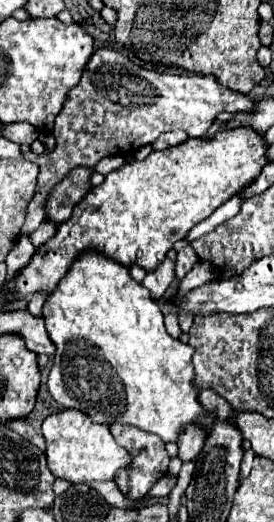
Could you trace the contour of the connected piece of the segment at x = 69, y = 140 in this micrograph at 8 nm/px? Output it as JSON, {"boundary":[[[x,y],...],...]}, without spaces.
{"boundary":[[[97,48],[93,58],[89,58],[89,66],[85,66],[85,74],[81,74],[81,82],[69,92],[65,110],[61,110],[55,120],[55,150],[39,156],[31,151],[22,153],[23,158],[37,162],[41,172],[37,180],[39,188],[29,202],[21,234],[33,234],[39,228],[43,222],[47,194],[73,168],[87,166],[93,170],[101,158],[133,154],[137,148],[153,144],[163,132],[175,128],[185,130],[189,138],[201,138],[207,134],[217,114],[251,112],[253,104],[255,100],[221,86],[213,76],[161,74],[133,64],[127,56],[113,48]]]}

